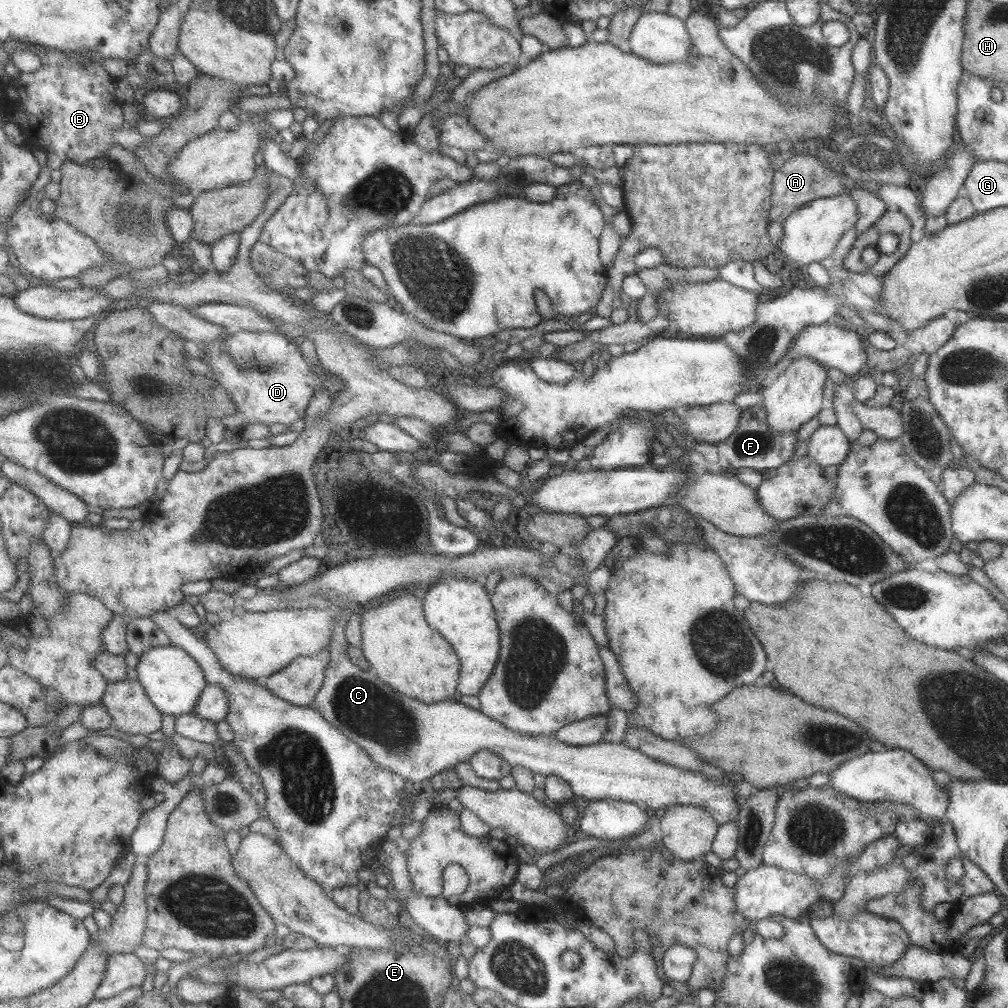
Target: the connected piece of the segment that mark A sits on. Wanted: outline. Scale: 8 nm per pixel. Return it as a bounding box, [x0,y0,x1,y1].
[769,154,844,224]

